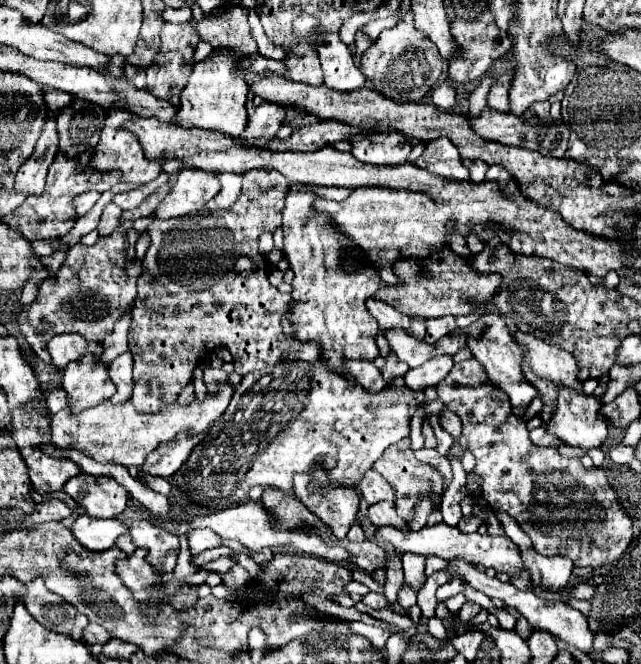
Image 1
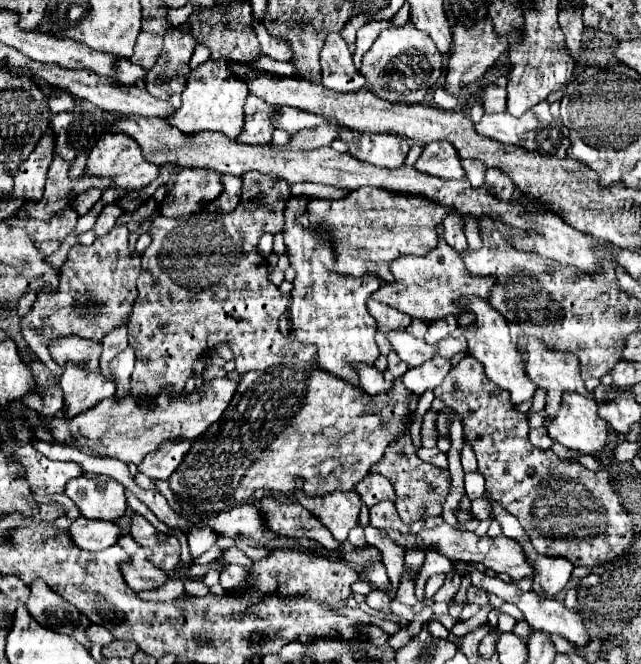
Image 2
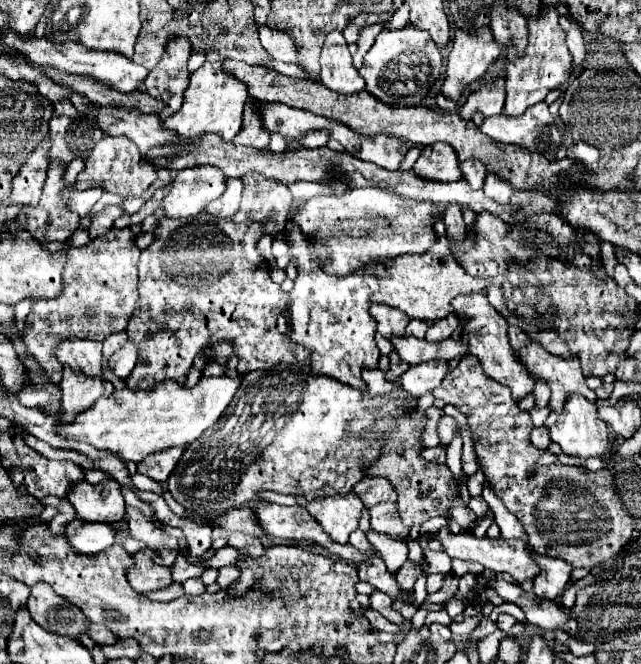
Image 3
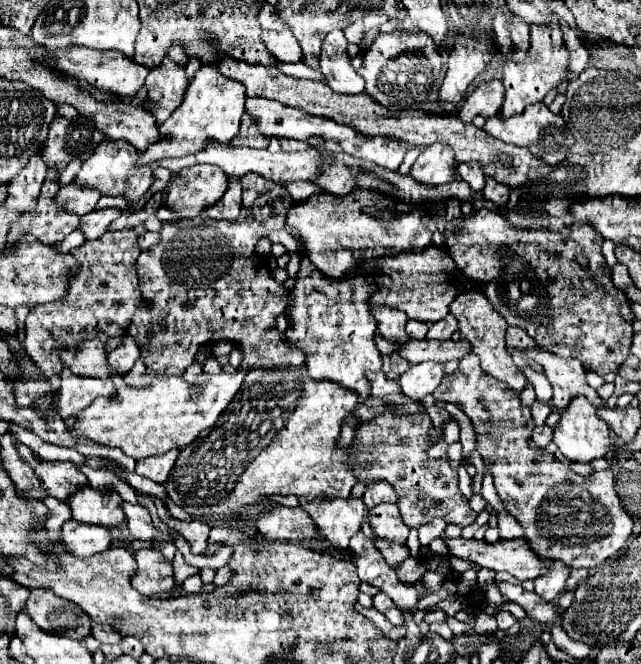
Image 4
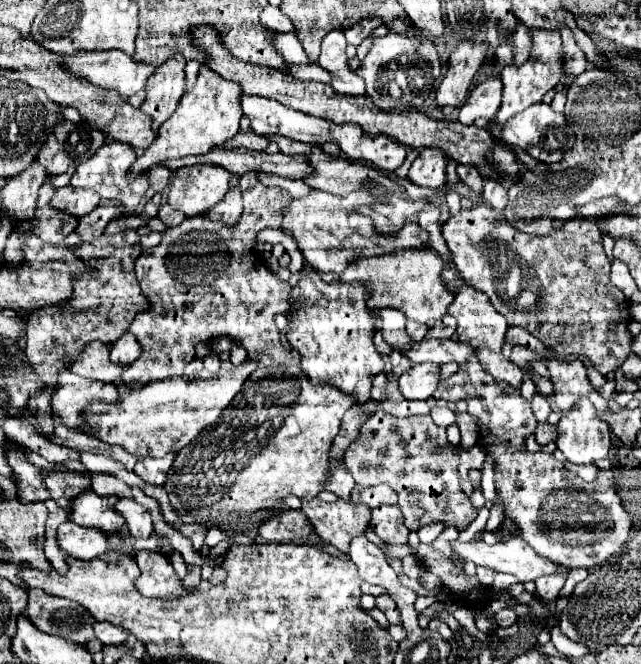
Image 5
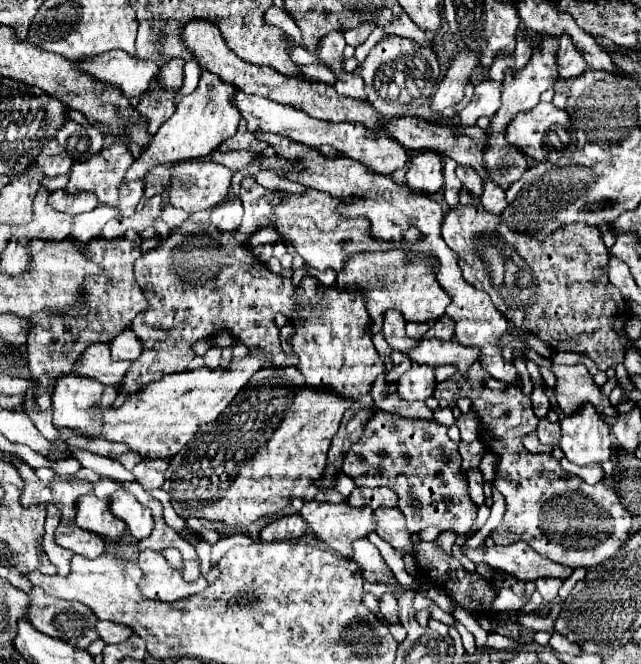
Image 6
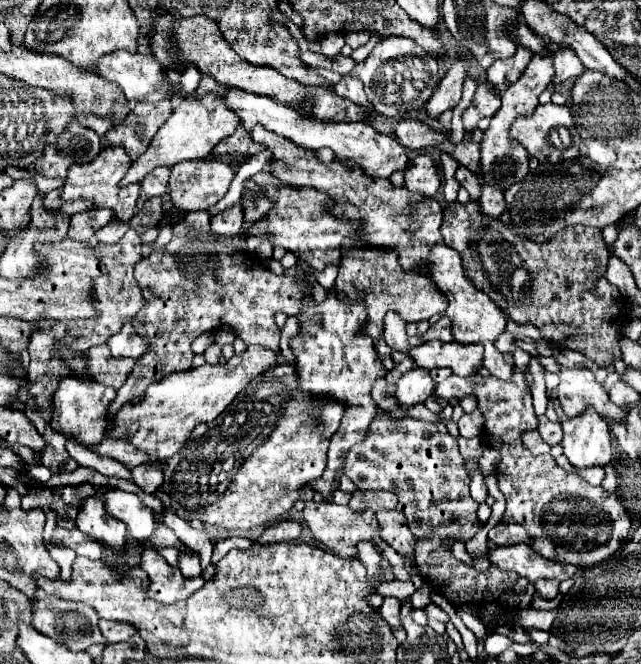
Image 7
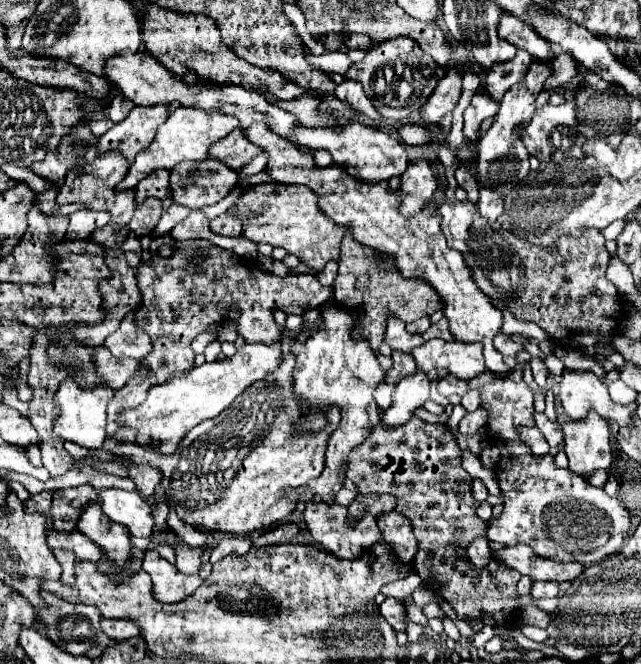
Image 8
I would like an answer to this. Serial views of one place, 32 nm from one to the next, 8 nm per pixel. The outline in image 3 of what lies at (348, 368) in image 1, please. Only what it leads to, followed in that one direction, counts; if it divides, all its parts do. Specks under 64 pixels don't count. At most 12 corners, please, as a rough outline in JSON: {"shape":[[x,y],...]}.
{"shape":[[366,370],[362,380],[372,397],[390,393],[396,386],[380,370]]}

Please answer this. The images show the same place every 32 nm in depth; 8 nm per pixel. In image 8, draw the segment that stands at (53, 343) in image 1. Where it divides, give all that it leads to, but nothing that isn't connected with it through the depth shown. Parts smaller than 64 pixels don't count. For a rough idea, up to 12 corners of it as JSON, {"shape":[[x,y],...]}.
{"shape":[[106,346],[92,348],[96,374],[120,390],[140,368],[116,358]]}

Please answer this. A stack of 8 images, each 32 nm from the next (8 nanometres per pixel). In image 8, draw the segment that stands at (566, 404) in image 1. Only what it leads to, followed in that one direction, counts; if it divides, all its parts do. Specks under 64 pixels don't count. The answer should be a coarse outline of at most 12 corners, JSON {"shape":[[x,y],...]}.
{"shape":[[590,412],[564,422],[572,472],[610,468],[610,428]]}

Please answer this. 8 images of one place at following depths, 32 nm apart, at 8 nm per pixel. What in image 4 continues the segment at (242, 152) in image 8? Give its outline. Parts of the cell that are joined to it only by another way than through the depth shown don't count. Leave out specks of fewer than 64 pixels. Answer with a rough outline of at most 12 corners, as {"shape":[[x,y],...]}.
{"shape":[[244,112],[238,136],[230,142],[268,148],[270,138],[258,132],[256,120]]}

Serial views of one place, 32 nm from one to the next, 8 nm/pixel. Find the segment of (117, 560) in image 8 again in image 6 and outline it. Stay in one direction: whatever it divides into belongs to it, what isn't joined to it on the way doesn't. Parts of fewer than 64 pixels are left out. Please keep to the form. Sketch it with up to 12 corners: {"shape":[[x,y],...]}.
{"shape":[[94,494],[80,496],[74,522],[120,540],[124,520],[112,516],[110,500]]}

